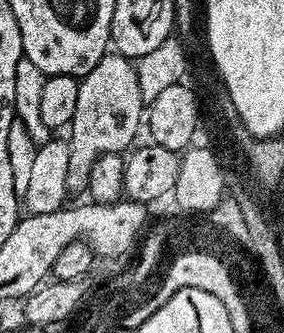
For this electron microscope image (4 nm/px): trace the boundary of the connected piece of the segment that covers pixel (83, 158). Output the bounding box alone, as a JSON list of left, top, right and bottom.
[63,52,143,194]

